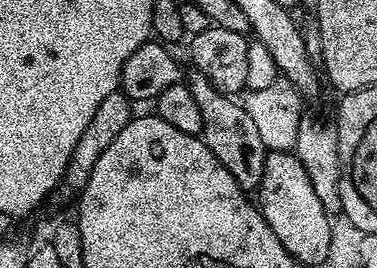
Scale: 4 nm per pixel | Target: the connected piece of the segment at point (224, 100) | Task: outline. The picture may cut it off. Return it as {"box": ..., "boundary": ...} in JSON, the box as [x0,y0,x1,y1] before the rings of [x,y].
{"box":[184,67,267,191],"boundary":[[[190,67],[184,73],[185,84],[189,85],[192,91],[192,99],[196,99],[196,104],[200,106],[200,119],[202,120],[201,139],[208,147],[208,151],[212,151],[212,155],[216,155],[216,159],[220,159],[220,163],[224,163],[224,167],[228,167],[228,175],[232,175],[232,179],[236,179],[236,183],[242,189],[247,191],[257,190],[262,175],[266,170],[267,148],[264,139],[260,139],[260,135],[256,132],[256,126],[249,117],[245,104],[238,105],[233,96],[229,93],[222,93],[216,87],[212,87],[212,83],[208,83],[208,79],[204,79],[204,75],[199,69]]]}

